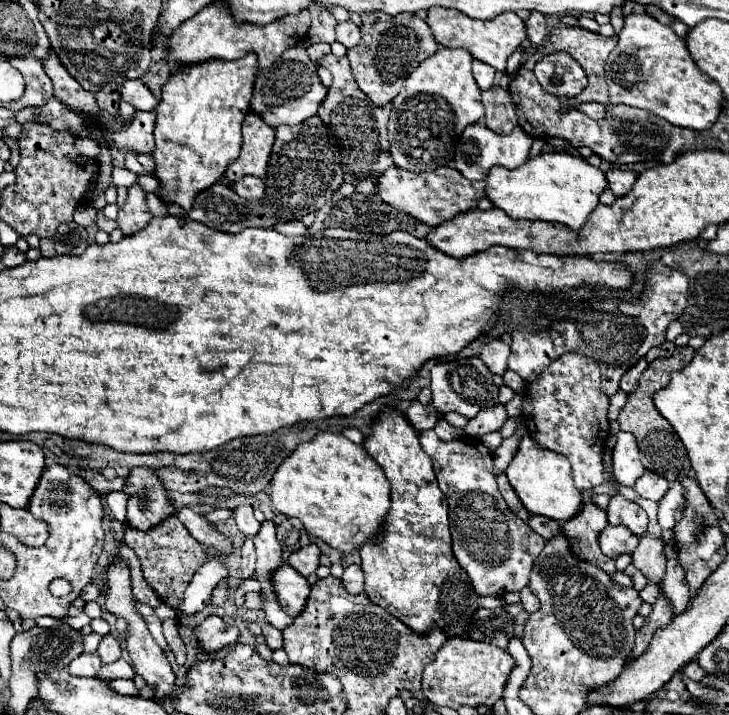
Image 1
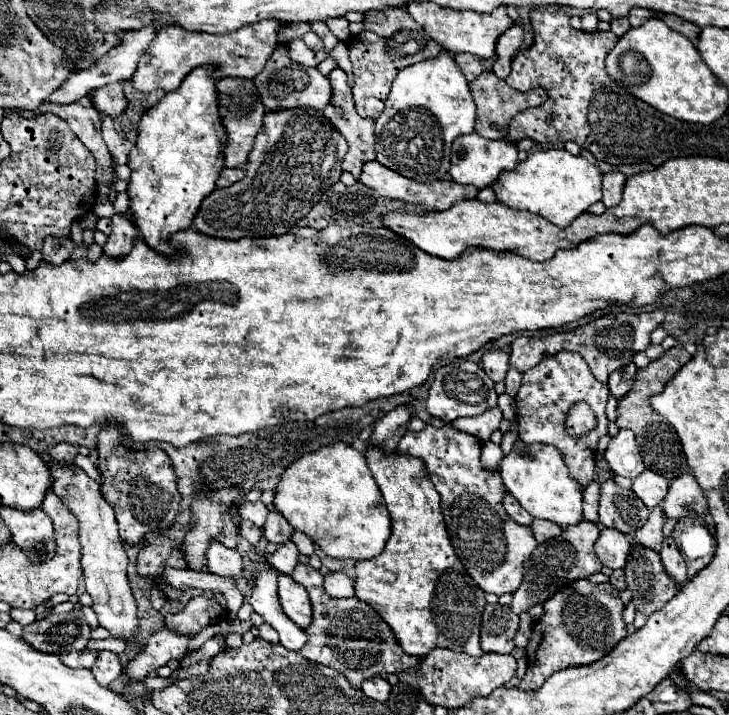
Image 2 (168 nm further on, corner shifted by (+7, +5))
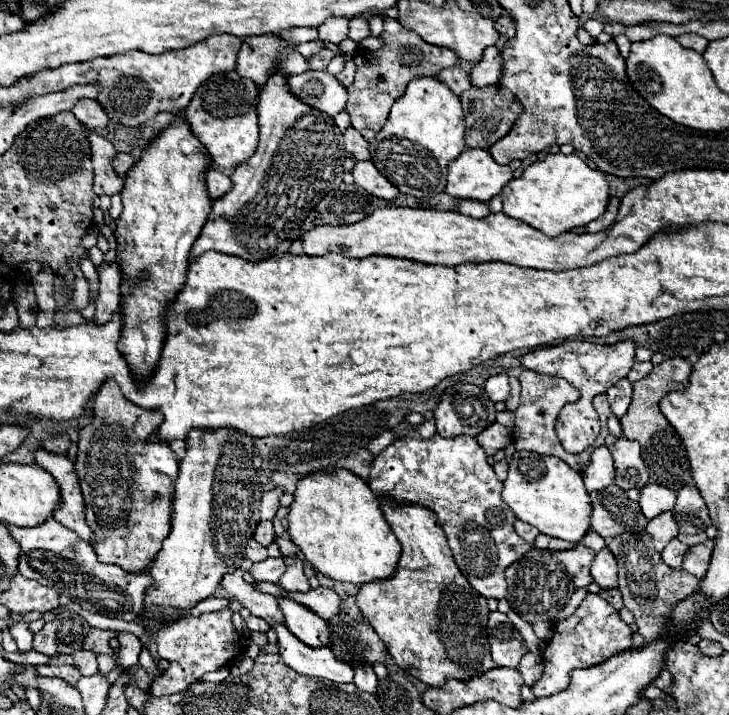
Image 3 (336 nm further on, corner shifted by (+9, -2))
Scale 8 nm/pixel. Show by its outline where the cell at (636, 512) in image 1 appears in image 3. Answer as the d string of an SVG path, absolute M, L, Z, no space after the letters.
M610 484L598 492L590 492L590 498L592 530L596 530L602 538L620 536L622 532L642 532L648 524L638 502L630 500L616 484Z

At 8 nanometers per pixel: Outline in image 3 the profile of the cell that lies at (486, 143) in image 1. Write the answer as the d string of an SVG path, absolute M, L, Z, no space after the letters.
M466 148L448 164L446 192L454 198L488 202L512 180L510 166L498 164L484 148Z

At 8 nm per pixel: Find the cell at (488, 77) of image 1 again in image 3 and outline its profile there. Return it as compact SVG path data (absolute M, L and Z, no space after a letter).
M454 64L452 68L444 68L438 76L438 80L442 80L444 84L448 84L448 88L452 88L452 92L456 92L458 96L470 88L470 82L468 82L468 72L460 66L460 64Z

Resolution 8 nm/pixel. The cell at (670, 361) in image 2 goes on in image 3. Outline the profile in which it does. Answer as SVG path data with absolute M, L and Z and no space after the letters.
M670 358L666 362L656 364L654 370L646 378L642 378L642 380L638 380L634 384L634 396L632 396L630 408L620 418L624 436L630 438L630 440L638 440L640 446L642 446L642 460L644 460L648 472L650 472L650 482L668 486L670 490L680 490L684 484L692 482L692 476L688 472L688 458L686 458L684 444L682 444L680 436L678 436L678 432L662 416L662 412L658 408L658 402L668 392L686 388L690 370L692 370L692 366L684 358Z

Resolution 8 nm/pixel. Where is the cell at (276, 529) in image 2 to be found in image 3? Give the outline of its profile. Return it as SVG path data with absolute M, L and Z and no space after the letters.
M260 522L254 536L262 546L270 546L274 542L274 526L272 526L272 522Z

